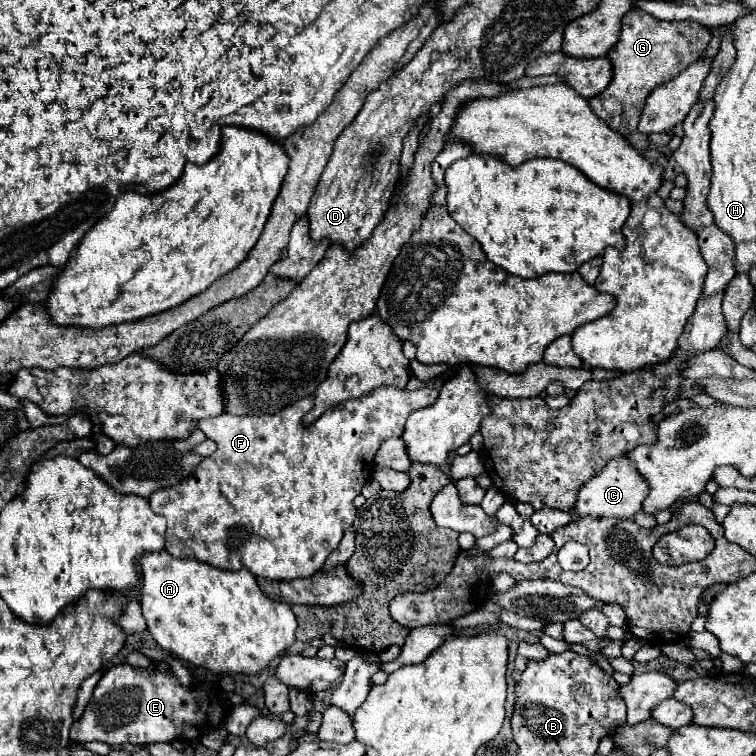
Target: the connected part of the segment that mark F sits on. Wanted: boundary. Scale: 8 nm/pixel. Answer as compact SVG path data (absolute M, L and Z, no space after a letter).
M380 386L380 388L372 390L370 394L366 394L364 398L342 402L340 406L324 412L320 416L320 420L314 424L314 426L324 428L324 432L312 432L312 426L304 426L302 424L302 416L312 408L312 396L304 398L300 402L294 402L292 406L284 408L280 414L274 414L274 416L232 416L232 414L222 414L222 416L216 416L216 418L200 420L198 428L206 434L206 438L210 438L210 440L214 440L218 444L218 450L212 456L208 456L208 458L204 458L200 462L200 466L196 468L194 476L190 476L188 480L184 480L184 482L180 482L176 486L170 486L170 488L164 488L164 490L156 490L148 498L152 510L168 520L170 538L166 542L166 552L170 552L176 558L194 558L194 560L206 562L206 564L210 564L214 568L220 568L220 570L240 570L240 568L246 568L256 578L260 576L260 578L276 580L276 582L288 582L288 580L314 576L324 566L324 560L330 556L330 552L340 544L340 540L344 536L344 530L348 530L352 526L354 518L356 518L356 508L354 508L352 500L370 482L372 460L374 460L374 454L376 454L378 446L386 438L402 436L404 422L406 422L408 414L414 412L414 410L420 410L424 406L430 406L436 398L438 398L438 390L436 388L420 388L420 390L412 390L410 392L410 390L400 390L400 388L392 388L392 386Z

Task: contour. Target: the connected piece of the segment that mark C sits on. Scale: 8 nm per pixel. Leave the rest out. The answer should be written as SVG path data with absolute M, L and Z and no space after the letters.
M626 456L616 458L616 460L608 462L600 474L596 474L590 482L586 482L580 488L578 500L574 506L574 514L576 514L574 520L580 522L580 518L586 518L586 516L592 516L592 518L624 518L624 520L634 518L634 514L640 512L646 494L648 494L648 484L644 478L640 478L634 464Z

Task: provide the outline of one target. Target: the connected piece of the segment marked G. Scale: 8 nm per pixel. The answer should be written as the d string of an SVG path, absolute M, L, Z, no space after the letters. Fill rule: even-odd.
M640 8L630 10L622 20L620 40L608 51L607 57L612 62L612 80L604 92L590 98L588 104L596 116L600 116L612 130L628 136L636 130L646 96L660 84L676 78L684 72L692 62L700 58L704 48L710 42L710 30L702 24L682 22L664 22L652 18ZM616 102L620 112L608 112L608 108Z

